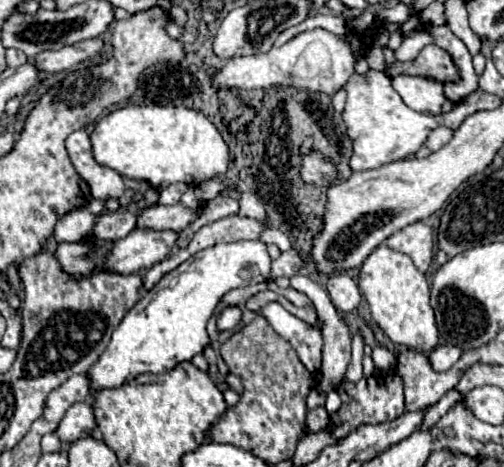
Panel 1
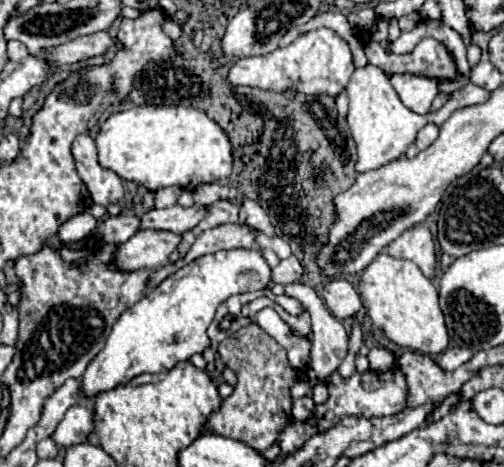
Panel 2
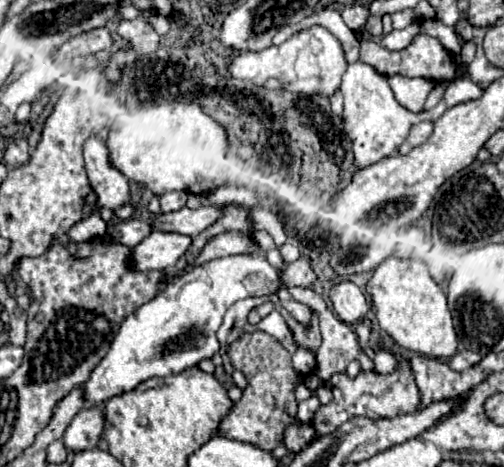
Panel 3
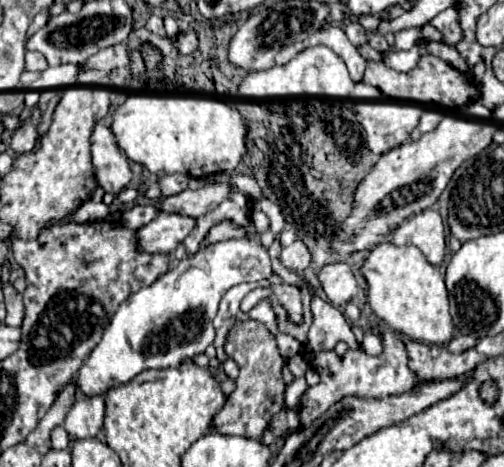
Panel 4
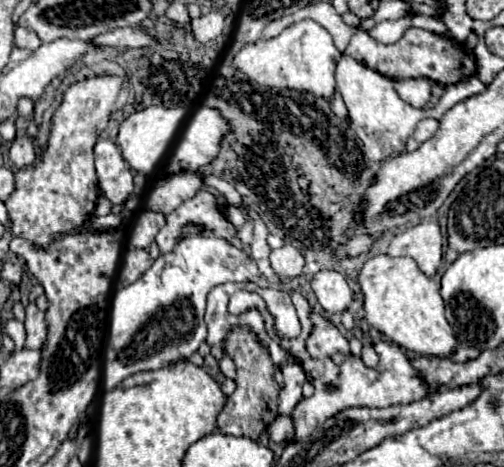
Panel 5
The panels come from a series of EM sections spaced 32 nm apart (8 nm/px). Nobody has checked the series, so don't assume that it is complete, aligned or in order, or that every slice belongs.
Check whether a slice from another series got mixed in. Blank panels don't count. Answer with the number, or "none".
none

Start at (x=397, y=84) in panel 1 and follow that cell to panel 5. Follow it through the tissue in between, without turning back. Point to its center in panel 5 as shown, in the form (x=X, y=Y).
(x=412, y=91)

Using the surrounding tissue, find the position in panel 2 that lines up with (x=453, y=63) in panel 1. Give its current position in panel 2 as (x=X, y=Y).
(x=447, y=56)

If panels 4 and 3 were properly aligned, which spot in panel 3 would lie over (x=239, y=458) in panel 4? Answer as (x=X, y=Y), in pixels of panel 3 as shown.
(x=251, y=463)

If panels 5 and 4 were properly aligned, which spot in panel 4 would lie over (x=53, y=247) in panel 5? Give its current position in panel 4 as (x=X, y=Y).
(x=40, y=232)

